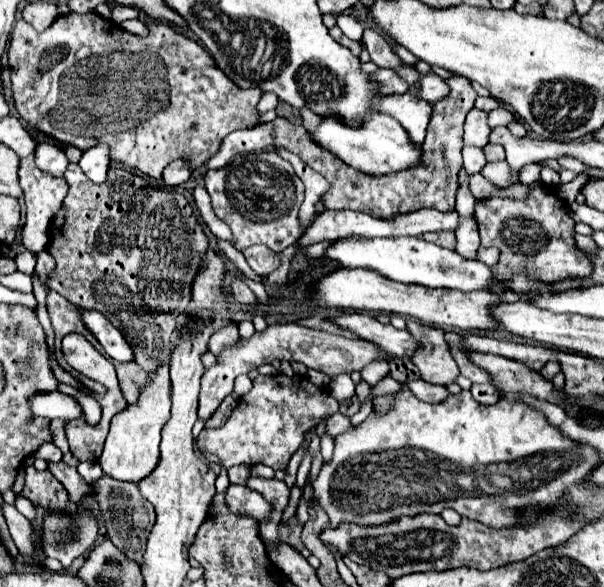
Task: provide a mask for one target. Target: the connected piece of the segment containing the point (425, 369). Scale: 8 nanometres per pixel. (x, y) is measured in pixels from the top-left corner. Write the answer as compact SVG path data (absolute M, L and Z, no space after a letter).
M407 320L407 330L419 340L419 348L413 354L413 364L419 368L421 378L431 384L451 384L461 374L449 348L445 344L445 332L439 328L423 326L415 320Z

